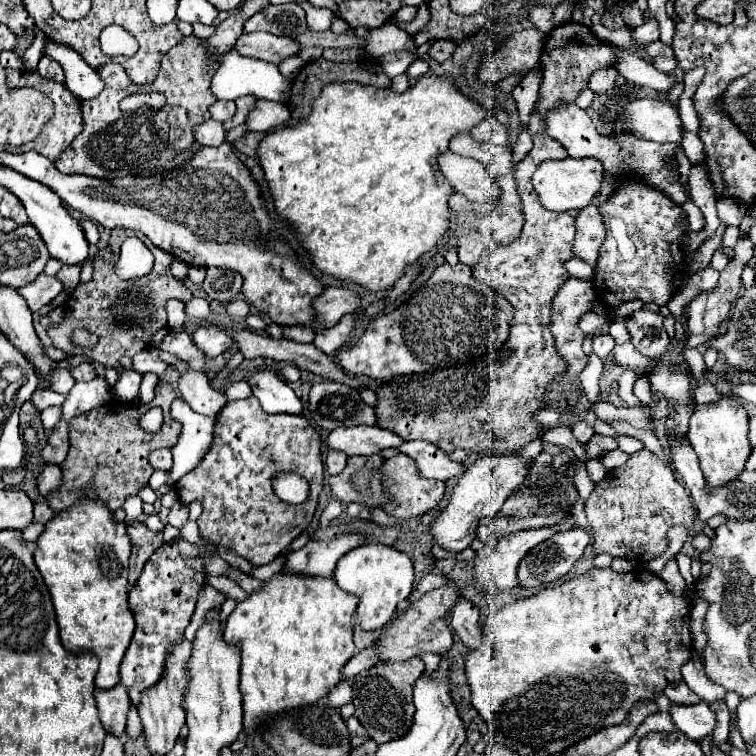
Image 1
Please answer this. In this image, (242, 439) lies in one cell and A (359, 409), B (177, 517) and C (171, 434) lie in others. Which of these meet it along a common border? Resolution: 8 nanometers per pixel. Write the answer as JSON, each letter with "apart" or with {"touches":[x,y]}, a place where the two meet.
{"A":{"touches":[314,424]},"B":{"touches":[182,500]},"C":"apart"}

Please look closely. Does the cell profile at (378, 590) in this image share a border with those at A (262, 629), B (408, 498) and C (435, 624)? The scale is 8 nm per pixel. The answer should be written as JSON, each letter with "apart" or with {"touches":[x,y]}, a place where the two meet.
{"A":{"touches":[348,592]},"B":"apart","C":{"touches":[387,623]}}

